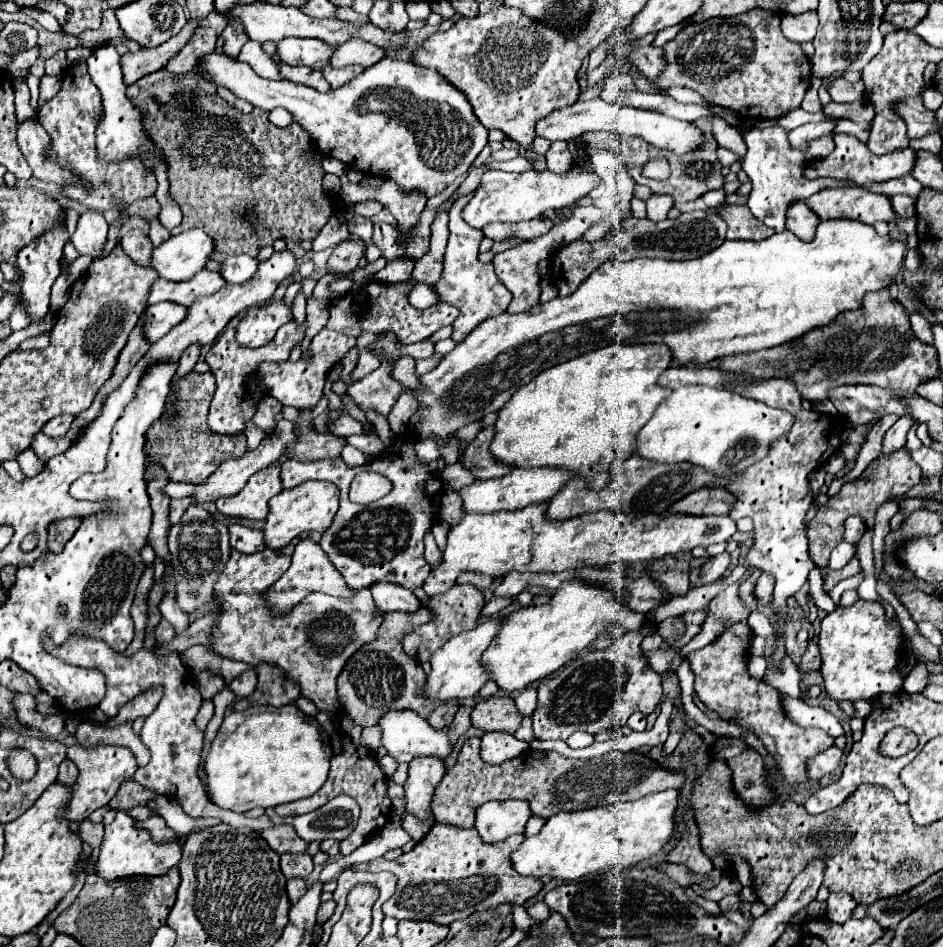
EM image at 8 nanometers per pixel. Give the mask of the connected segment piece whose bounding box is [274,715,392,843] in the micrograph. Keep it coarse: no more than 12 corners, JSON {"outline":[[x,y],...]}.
{"outline":[[340,715],[342,753],[326,783],[274,811],[304,815],[346,793],[362,807],[364,843],[390,819],[388,777],[360,739]]}

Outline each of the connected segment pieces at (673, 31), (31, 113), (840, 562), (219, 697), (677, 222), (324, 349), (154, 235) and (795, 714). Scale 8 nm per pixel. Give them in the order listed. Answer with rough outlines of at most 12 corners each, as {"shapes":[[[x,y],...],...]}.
{"shapes":[[[682,25],[667,27],[659,31],[652,45],[662,47],[674,39]],[[14,81],[18,123],[36,119],[30,107],[30,89]],[[842,541],[831,552],[828,569],[842,569],[856,547]],[[227,685],[212,697],[216,705],[212,721],[206,727],[204,753],[216,737],[226,709],[234,703],[235,694]],[[708,211],[626,219],[552,257],[562,297],[604,261],[696,259],[726,241]],[[322,329],[310,359],[257,373],[282,405],[312,409],[356,337]],[[154,217],[150,223],[150,241],[154,247],[164,243],[170,235]],[[784,695],[788,719],[800,727],[820,727],[844,735],[830,711]]]}

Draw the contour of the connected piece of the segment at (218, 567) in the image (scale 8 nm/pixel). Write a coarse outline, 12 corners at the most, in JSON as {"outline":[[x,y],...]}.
{"outline":[[192,503],[168,547],[184,613],[212,599],[228,527]]}

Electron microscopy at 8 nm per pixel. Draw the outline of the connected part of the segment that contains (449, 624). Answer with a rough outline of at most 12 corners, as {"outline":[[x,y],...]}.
{"outline":[[454,585],[428,597],[432,621],[402,637],[404,653],[432,651],[478,625],[484,595]]}

